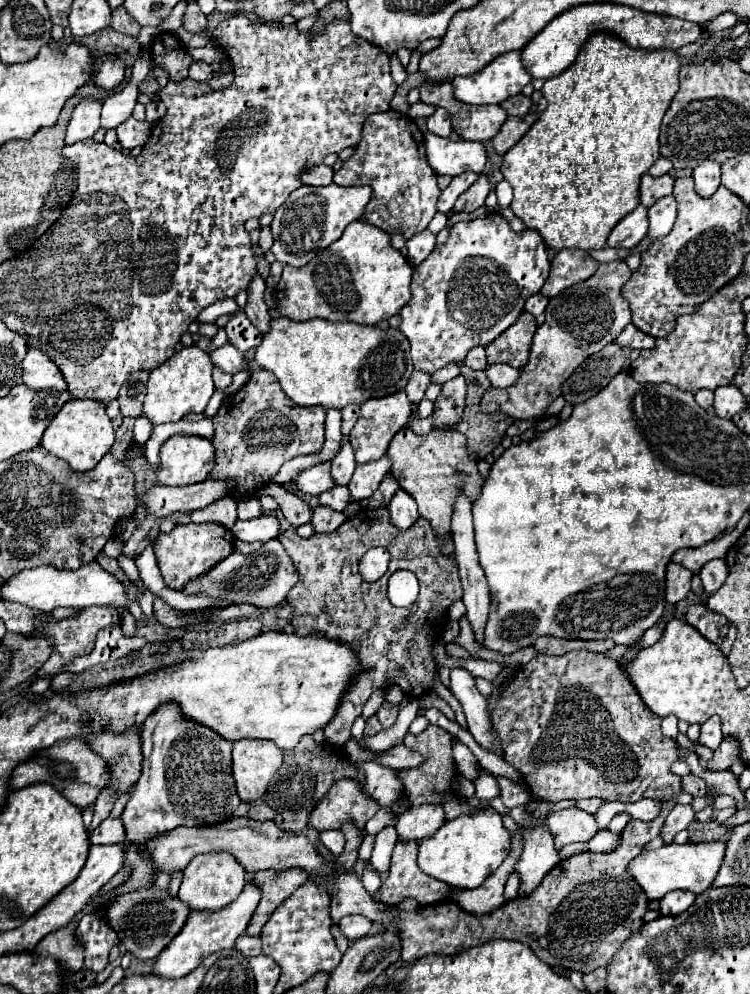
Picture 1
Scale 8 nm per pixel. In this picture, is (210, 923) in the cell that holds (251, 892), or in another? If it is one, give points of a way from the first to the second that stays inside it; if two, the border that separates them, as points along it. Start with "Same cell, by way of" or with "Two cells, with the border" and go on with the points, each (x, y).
Same cell, by way of (220, 917)

